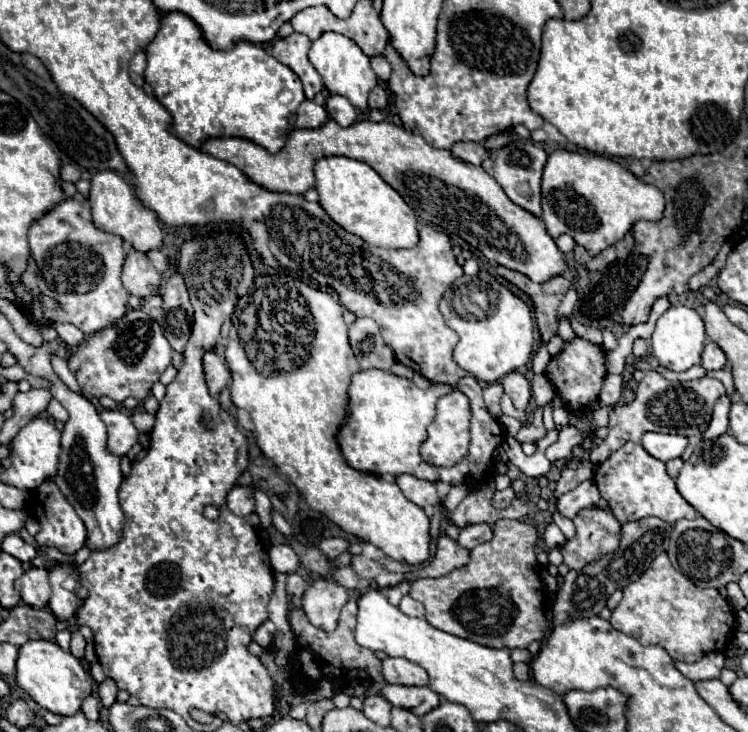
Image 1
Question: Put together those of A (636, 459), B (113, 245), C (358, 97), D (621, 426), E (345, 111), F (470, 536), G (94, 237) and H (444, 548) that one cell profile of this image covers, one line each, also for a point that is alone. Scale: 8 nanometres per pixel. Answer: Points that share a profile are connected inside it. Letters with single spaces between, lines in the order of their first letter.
A
B G
C
D
E
F
H

